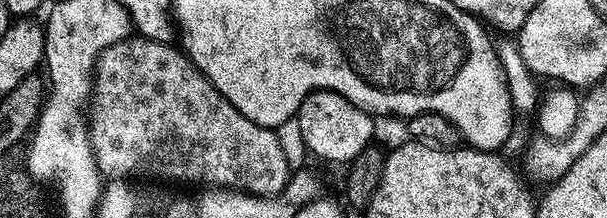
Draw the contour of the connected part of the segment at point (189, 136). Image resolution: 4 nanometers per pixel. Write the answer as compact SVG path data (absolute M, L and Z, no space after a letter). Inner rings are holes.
M131 36L129 38L125 38L124 40L120 40L116 43L115 46L109 46L107 50L103 51L101 55L98 57L98 62L94 65L94 80L92 83L92 93L90 95L90 99L88 101L88 125L90 127L90 147L94 150L94 159L98 161L98 172L99 174L105 176L110 180L126 180L131 176L129 174L134 174L137 170L143 170L146 174L151 174L154 178L171 178L174 182L206 182L202 184L213 184L218 188L233 188L235 190L241 190L250 196L278 196L285 191L291 177L292 177L292 165L290 166L290 162L286 159L286 150L282 147L282 142L277 138L275 131L268 126L261 126L260 124L256 124L250 118L245 118L243 114L238 111L238 109L230 103L223 94L218 91L209 80L207 80L202 73L199 72L197 68L194 67L194 63L190 61L189 58L186 57L185 53L177 45L171 44L170 42L157 42L156 40L152 40L151 38L143 38L141 36Z

